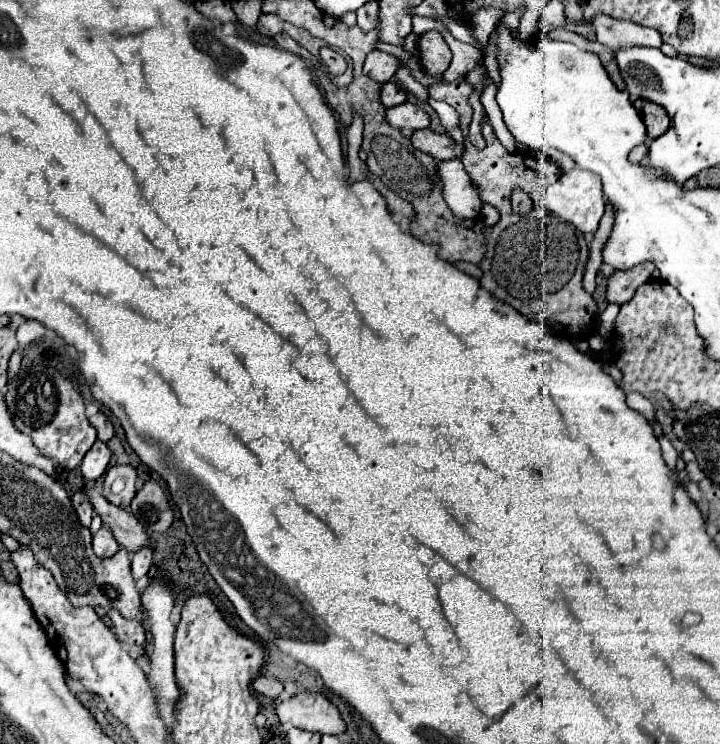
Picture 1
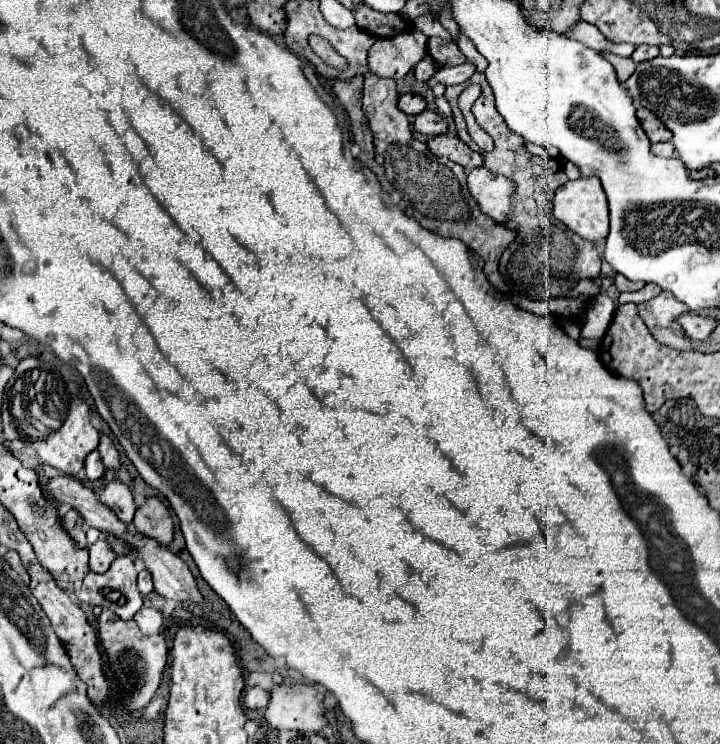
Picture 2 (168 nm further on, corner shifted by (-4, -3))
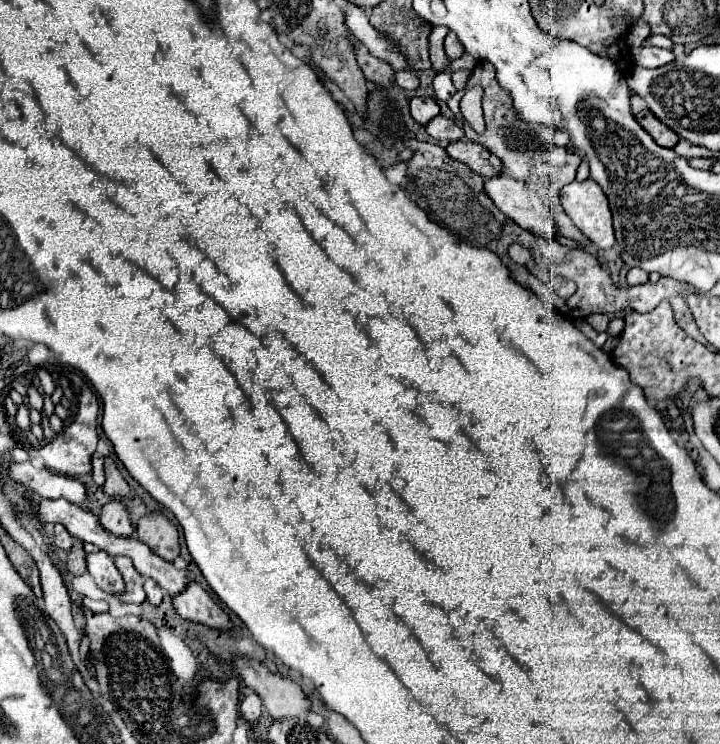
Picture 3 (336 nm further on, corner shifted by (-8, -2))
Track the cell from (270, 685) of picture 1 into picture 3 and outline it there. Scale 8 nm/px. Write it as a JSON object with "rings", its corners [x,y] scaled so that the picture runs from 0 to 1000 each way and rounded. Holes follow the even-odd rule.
{"rings":[[[349,931],[349,934],[343,934],[338,942],[335,942],[335,948],[332,948],[332,958],[335,958],[335,964],[340,966],[340,969],[354,969],[360,961],[363,961],[363,940],[354,934],[354,931]]]}

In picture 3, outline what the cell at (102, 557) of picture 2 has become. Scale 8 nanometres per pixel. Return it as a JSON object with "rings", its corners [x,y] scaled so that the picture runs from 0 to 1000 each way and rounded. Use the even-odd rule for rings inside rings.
{"rings":[[[135,741],[121,746],[121,767],[132,778],[135,789],[151,800],[163,800],[174,794],[174,781],[163,767],[157,749],[146,741]]]}

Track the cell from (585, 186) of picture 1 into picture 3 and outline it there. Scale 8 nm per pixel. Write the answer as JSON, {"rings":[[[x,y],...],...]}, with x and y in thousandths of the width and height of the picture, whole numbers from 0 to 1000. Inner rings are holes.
{"rings":[[[796,243],[779,254],[779,276],[799,305],[832,335],[846,335],[854,327],[851,294],[840,259],[824,243]]]}

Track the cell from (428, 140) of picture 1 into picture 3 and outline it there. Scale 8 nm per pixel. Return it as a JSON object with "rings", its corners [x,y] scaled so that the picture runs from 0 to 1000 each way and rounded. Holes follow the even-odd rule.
{"rings":[[[632,190],[621,198],[621,206],[626,208],[626,214],[640,216],[646,222],[651,222],[660,233],[665,233],[668,238],[690,238],[696,235],[696,216],[690,208],[685,208],[682,203],[676,203],[671,195],[657,192],[657,190]]]}

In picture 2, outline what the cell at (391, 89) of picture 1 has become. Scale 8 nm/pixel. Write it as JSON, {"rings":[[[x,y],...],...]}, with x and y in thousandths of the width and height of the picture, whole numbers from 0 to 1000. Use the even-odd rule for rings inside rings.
{"rings":[[[557,126],[554,129],[554,148],[565,156],[576,156],[579,151],[590,148],[590,134],[582,126]]]}

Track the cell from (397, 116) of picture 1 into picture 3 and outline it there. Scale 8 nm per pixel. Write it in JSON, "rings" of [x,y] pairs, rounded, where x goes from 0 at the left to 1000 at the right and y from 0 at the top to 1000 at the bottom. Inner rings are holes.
{"rings":[[[607,155],[607,160],[601,160],[601,165],[596,165],[590,173],[607,190],[613,190],[613,187],[618,187],[618,190],[638,190],[638,187],[646,184],[643,173],[629,160],[621,160],[615,155]]]}

